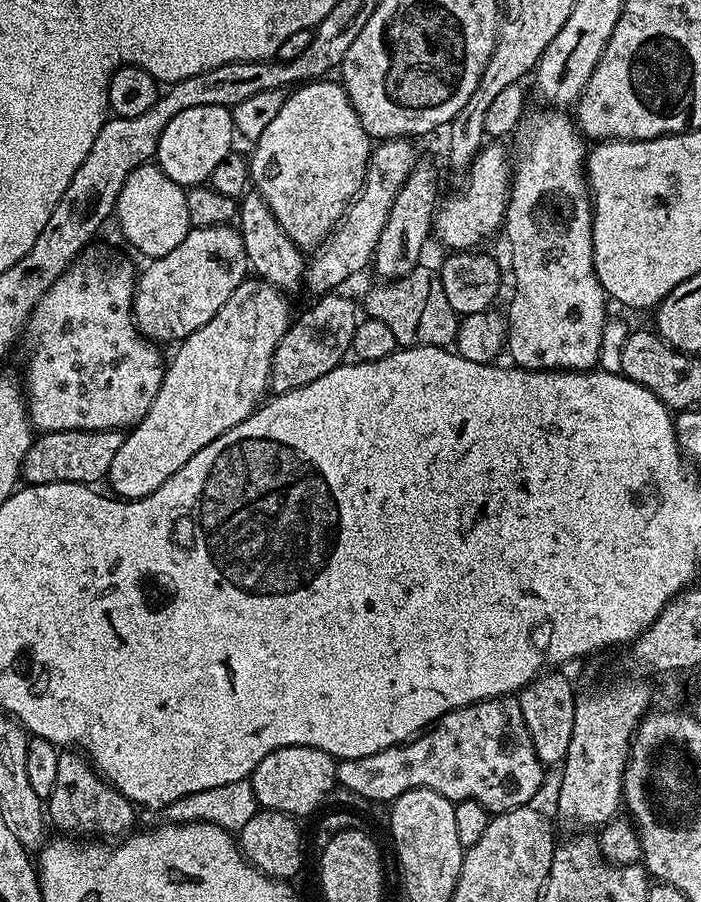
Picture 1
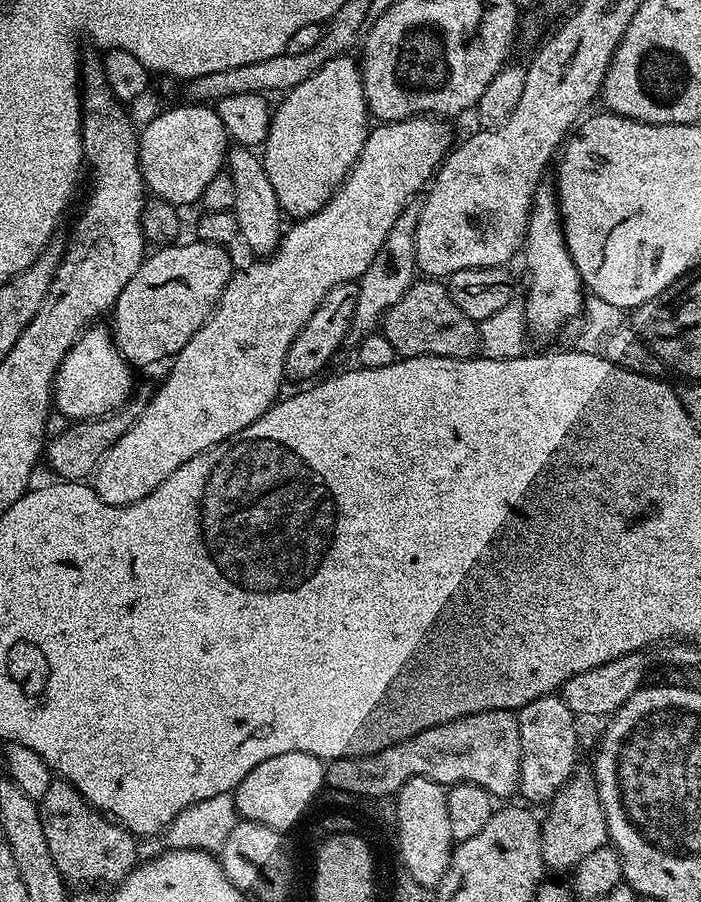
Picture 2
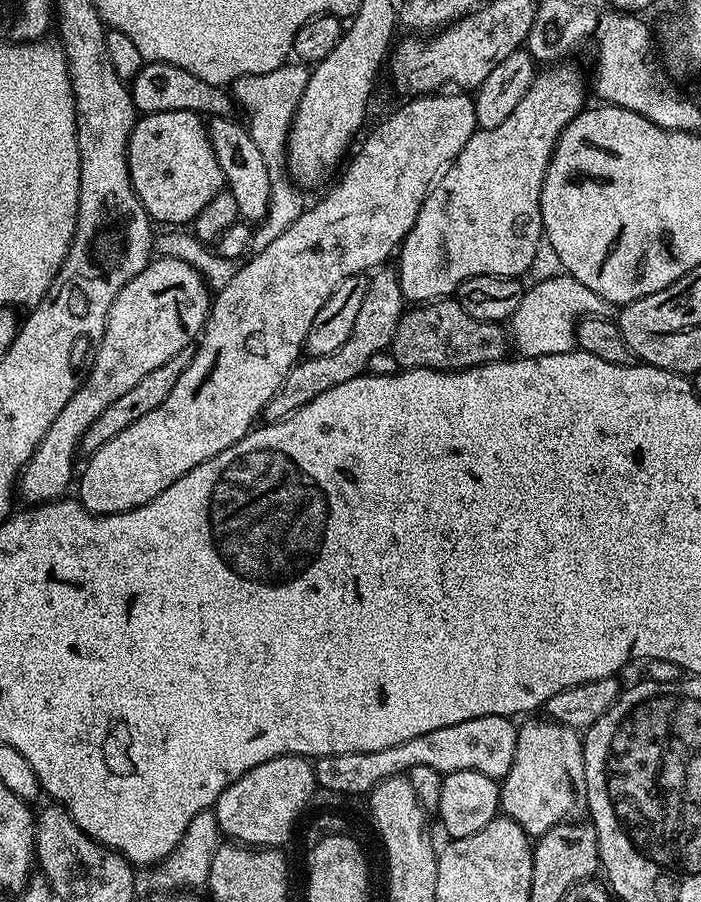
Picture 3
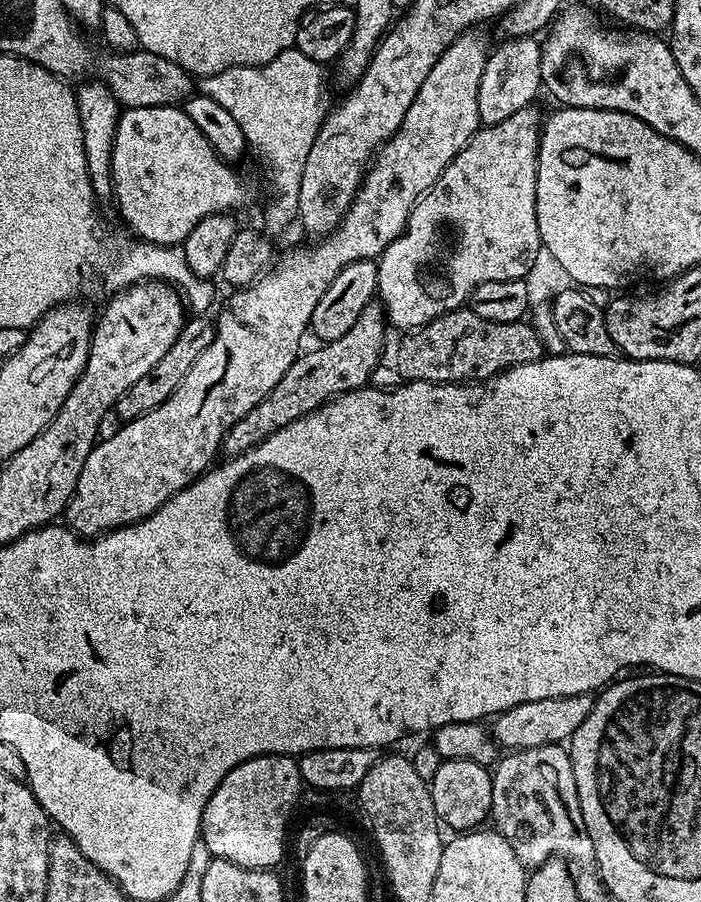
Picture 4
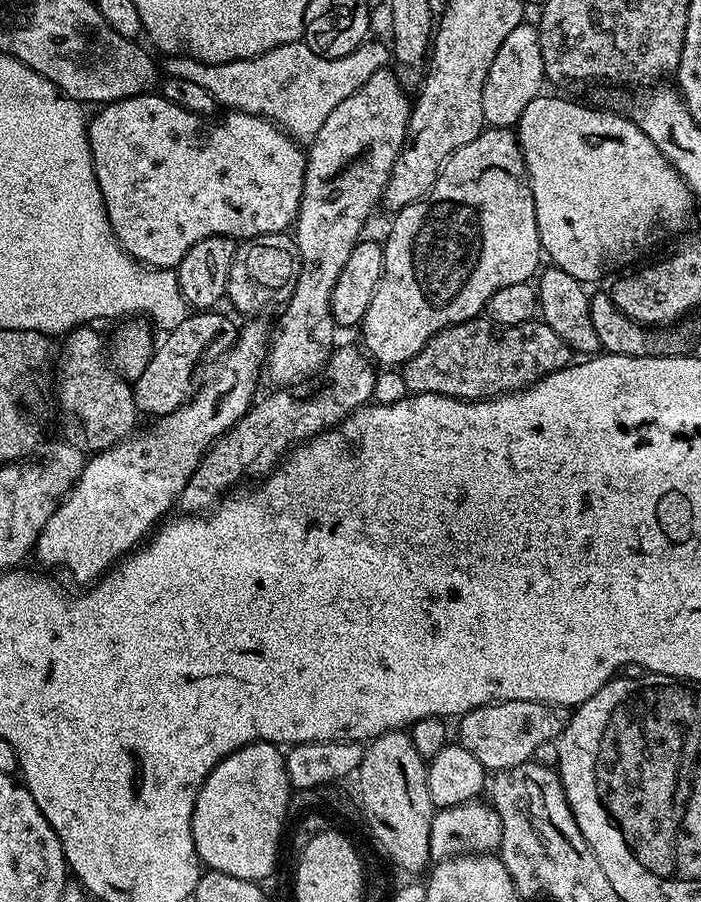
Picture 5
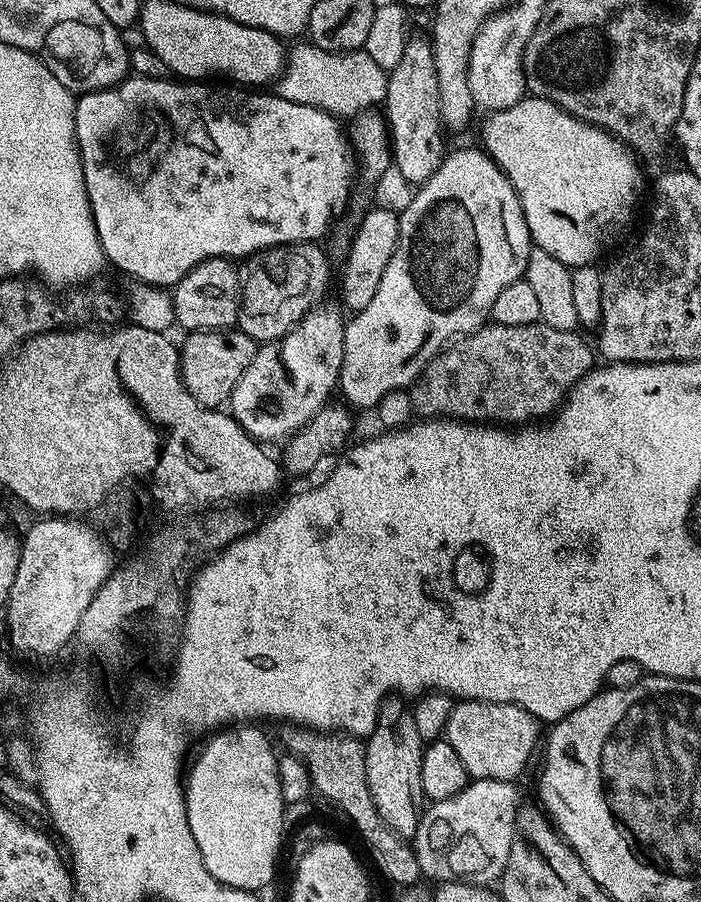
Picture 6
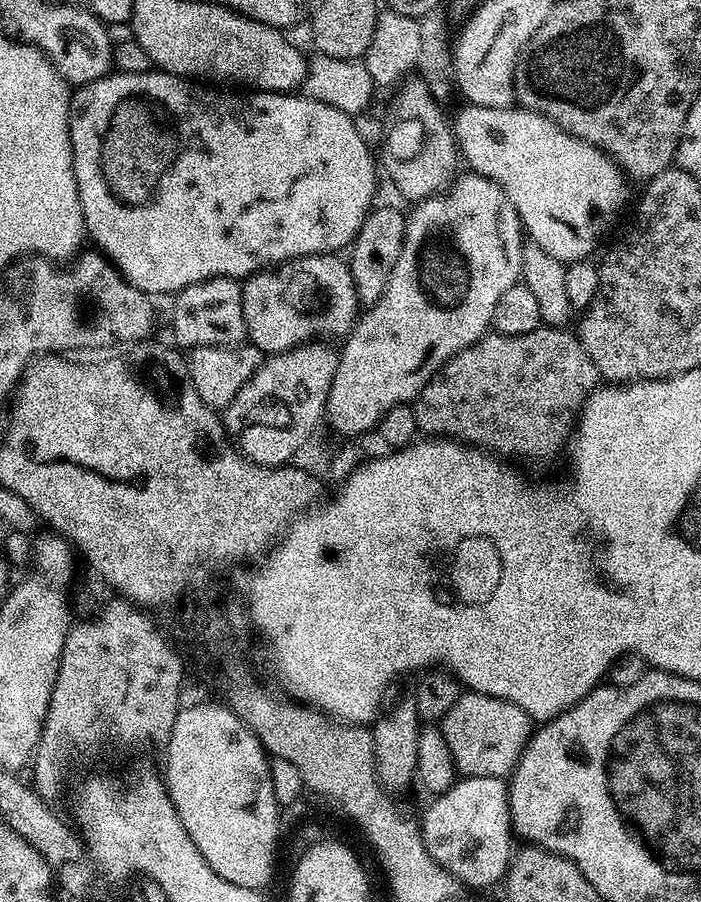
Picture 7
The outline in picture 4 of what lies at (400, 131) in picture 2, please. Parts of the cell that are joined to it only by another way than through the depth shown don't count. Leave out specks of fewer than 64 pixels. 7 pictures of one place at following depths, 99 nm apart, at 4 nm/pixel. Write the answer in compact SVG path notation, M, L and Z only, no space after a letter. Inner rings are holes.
M469 30L462 33L455 42L434 62L434 70L426 74L426 82L422 82L422 90L414 94L414 102L410 102L410 110L406 110L406 118L402 118L402 126L385 142L372 158L372 163L360 192L348 208L335 232L317 239L309 248L297 246L275 261L274 267L265 272L253 284L241 287L224 304L220 316L215 317L216 333L214 342L198 357L198 362L190 366L190 374L178 382L174 394L162 402L150 414L142 414L142 418L134 418L121 423L120 429L113 436L105 435L90 450L90 458L82 466L82 474L78 474L78 486L70 498L66 509L67 527L81 538L95 538L111 532L113 528L124 528L128 524L137 524L144 520L158 506L162 506L174 494L178 494L186 486L190 486L199 476L208 471L221 451L224 436L262 398L282 382L282 374L290 370L297 356L301 355L300 343L304 340L304 332L309 331L314 306L322 302L322 294L334 282L334 278L346 265L355 260L376 260L404 233L413 206L421 196L434 187L438 178L446 170L448 163L468 145L470 138L481 127L478 114L478 86L482 86L482 70L486 70L486 62L490 55L490 43L484 30Z

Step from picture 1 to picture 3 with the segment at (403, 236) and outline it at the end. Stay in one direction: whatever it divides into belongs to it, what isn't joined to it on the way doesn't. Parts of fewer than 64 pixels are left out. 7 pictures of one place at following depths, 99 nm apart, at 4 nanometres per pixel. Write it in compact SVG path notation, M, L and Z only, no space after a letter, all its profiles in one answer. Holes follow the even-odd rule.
M381 266L368 276L366 299L358 310L358 318L354 322L354 330L350 330L350 338L334 350L334 354L308 356L301 359L286 374L286 382L274 394L274 398L264 407L262 416L265 421L283 420L294 410L306 406L322 390L330 390L333 386L342 386L342 382L350 382L350 378L365 375L370 358L374 354L391 349L392 339L398 330L398 322L404 317L406 301L402 294L400 278L395 267Z

